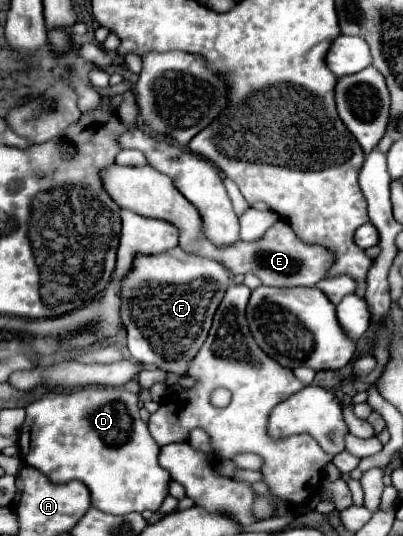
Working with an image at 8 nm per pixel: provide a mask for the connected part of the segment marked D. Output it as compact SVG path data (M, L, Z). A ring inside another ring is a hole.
M92 386L74 392L48 392L26 406L26 420L18 430L18 448L22 460L38 468L52 484L80 480L92 494L92 506L108 514L156 512L168 496L170 474L158 464L160 446L150 436L138 414L138 396L122 386Z

